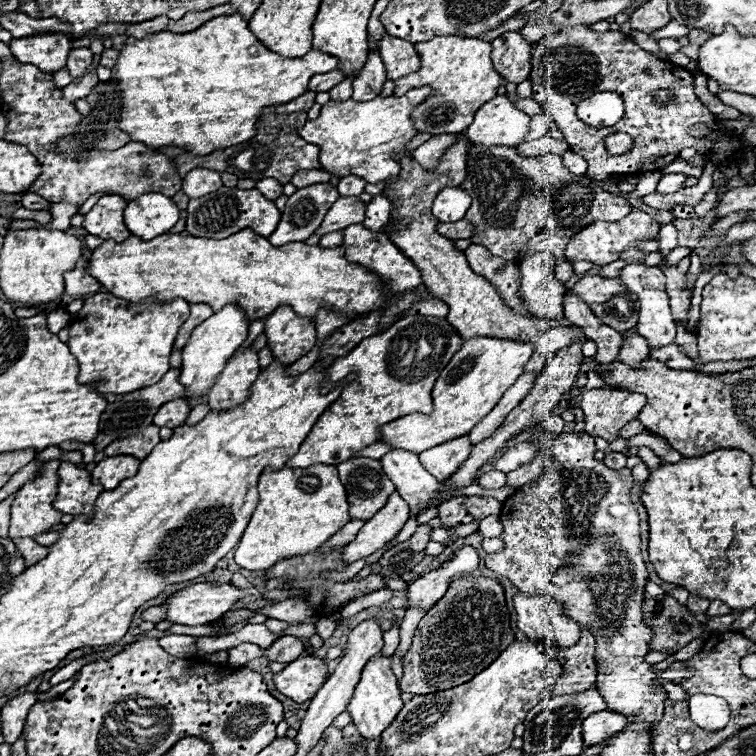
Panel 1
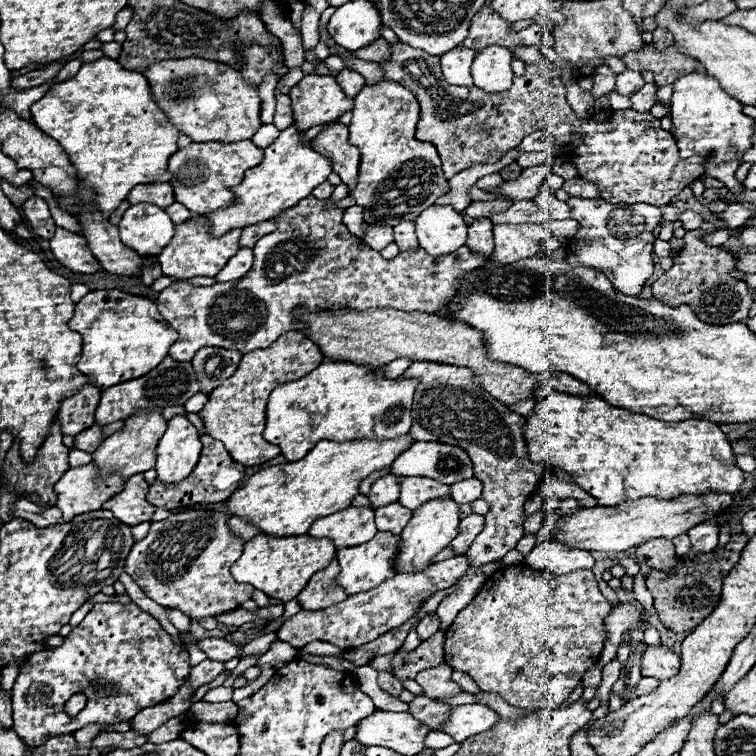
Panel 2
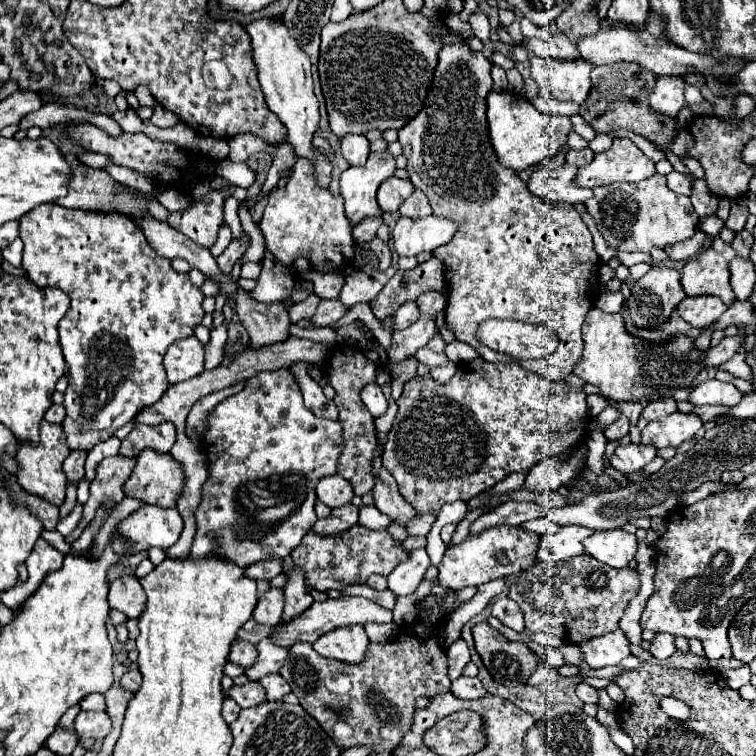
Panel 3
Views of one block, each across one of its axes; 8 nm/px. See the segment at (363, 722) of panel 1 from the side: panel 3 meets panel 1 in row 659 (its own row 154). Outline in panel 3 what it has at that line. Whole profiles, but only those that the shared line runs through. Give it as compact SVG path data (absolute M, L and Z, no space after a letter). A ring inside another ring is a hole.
M372 152L364 166L352 166L342 172L340 194L344 198L346 216L354 226L364 218L378 218L384 214L376 202L376 190L394 170L396 162L392 154Z

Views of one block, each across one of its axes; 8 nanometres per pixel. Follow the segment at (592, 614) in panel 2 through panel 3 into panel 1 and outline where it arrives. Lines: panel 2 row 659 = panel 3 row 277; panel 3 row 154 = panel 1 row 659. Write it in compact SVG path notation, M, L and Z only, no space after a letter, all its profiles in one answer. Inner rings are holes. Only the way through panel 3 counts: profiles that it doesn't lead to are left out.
M466 576L450 582L448 592L420 620L412 646L404 656L402 692L434 694L472 680L488 668L512 642L516 634L510 626L504 588L486 576Z

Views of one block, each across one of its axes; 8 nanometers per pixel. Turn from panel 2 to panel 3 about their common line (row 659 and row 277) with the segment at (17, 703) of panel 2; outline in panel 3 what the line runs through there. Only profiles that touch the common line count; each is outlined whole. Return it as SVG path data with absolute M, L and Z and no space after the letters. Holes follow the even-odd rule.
M48 204L48 206L36 206L36 210L30 210L28 214L24 214L24 218L20 218L20 238L24 242L24 260L22 266L28 274L28 278L32 278L32 282L36 282L36 286L56 286L60 288L64 294L70 296L70 308L64 316L64 320L58 326L58 334L60 334L60 346L64 350L64 360L66 360L66 378L68 378L68 388L64 392L64 408L66 408L66 418L62 422L64 434L68 438L68 446L70 450L92 450L98 442L108 440L110 436L114 436L114 432L118 428L122 428L126 422L130 422L142 408L152 406L154 402L158 402L162 398L162 394L168 390L170 382L166 378L166 370L162 366L162 358L168 350L168 346L174 340L192 336L192 330L196 324L202 322L204 316L204 294L200 288L196 288L188 274L178 274L172 270L170 262L162 256L156 254L156 250L148 244L144 232L138 228L138 224L128 216L128 214L120 214L120 212L96 212L96 210L70 210L58 204Z

